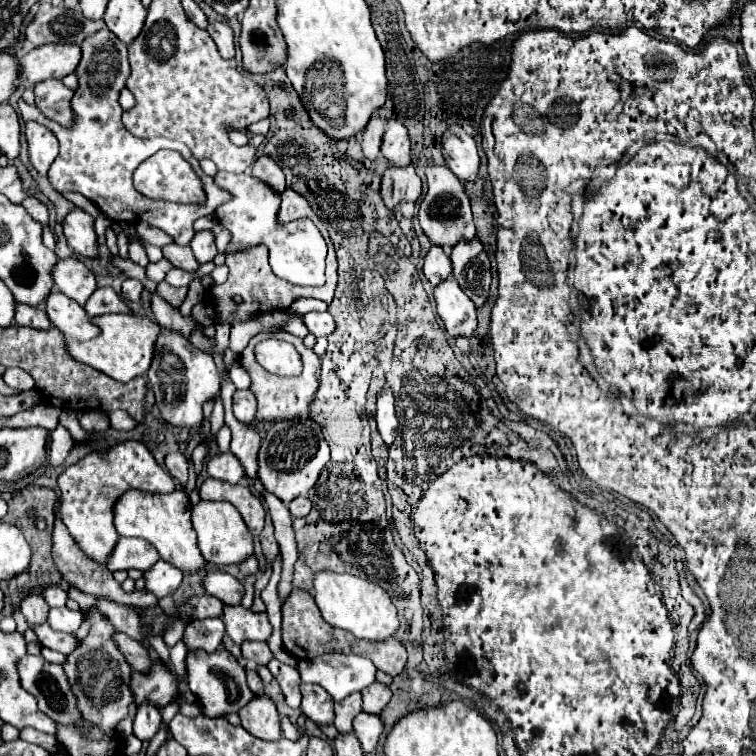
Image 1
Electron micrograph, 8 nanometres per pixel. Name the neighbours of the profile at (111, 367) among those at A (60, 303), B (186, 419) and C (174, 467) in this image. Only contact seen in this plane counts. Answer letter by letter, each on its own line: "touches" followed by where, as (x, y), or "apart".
A: touches (89, 339)
B: touches (153, 351)
C: apart

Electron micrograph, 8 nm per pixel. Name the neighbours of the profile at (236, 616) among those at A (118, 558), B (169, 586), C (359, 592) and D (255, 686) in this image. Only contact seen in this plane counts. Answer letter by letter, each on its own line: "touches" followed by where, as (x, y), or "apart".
A: apart
B: apart
C: apart
D: apart

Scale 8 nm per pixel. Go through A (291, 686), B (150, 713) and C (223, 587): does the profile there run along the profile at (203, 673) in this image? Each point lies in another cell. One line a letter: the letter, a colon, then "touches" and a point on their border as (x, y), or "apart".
A: apart
B: apart
C: apart

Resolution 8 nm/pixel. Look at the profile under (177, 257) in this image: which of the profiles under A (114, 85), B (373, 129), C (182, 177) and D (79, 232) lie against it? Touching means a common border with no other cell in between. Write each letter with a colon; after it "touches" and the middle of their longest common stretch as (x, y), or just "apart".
A: touches (180, 244)
B: apart
C: apart
D: apart

